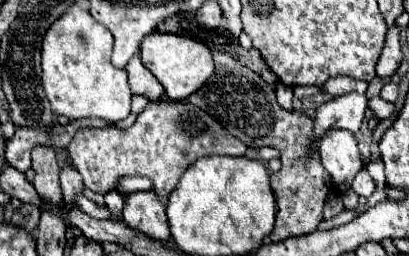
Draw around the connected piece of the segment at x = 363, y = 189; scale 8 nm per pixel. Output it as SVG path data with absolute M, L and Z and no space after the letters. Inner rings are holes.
M363 168L357 173L351 184L351 189L359 196L364 197L369 197L375 188L375 182L369 175L366 168Z

